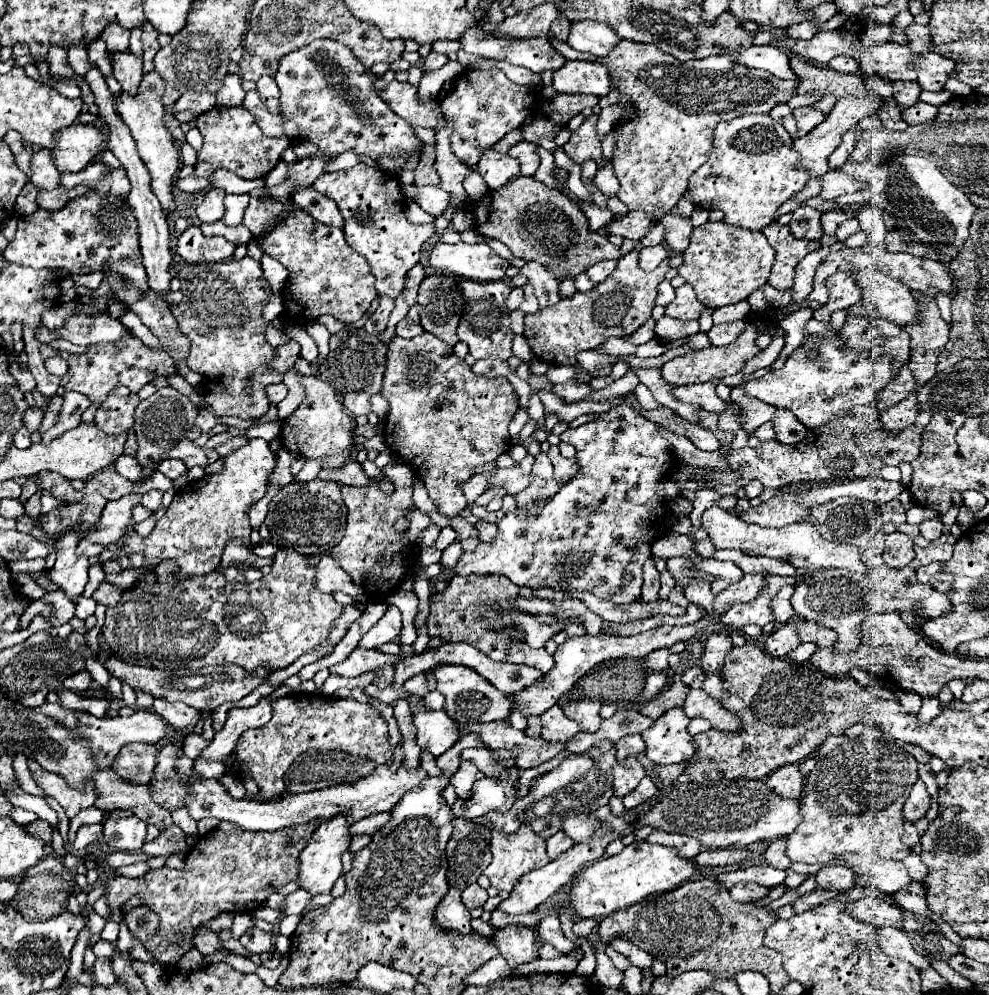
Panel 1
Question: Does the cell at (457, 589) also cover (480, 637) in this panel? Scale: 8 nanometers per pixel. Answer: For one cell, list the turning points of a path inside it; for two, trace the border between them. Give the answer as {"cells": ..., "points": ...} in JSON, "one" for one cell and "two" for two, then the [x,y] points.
{"cells":"one","points":[[473,591],[470,610]]}

